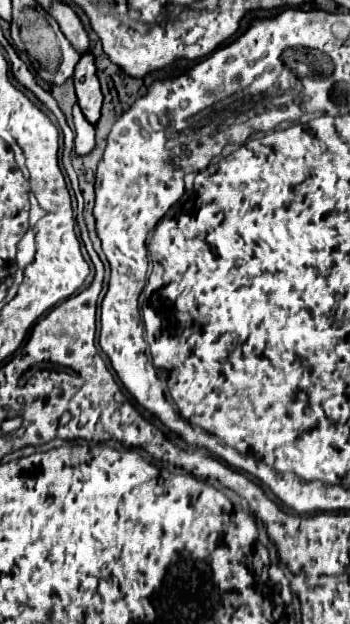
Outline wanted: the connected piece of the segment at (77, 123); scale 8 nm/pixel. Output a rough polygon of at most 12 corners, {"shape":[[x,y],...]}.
{"shape":[[73,108],[75,152],[87,156],[95,148],[95,128],[81,108]]}

